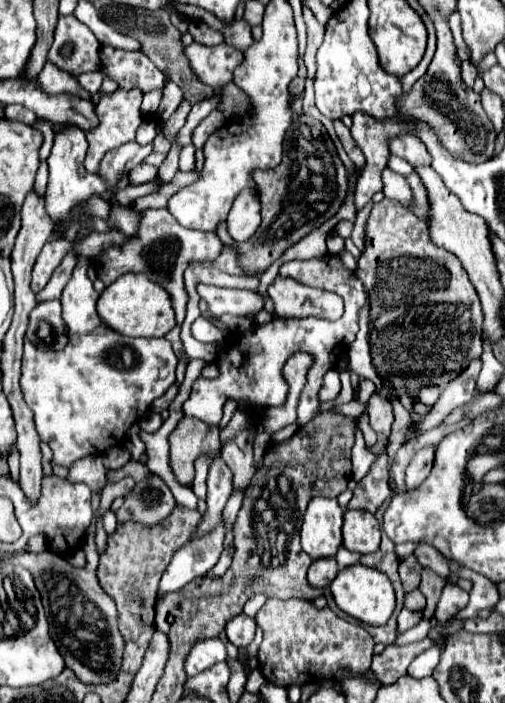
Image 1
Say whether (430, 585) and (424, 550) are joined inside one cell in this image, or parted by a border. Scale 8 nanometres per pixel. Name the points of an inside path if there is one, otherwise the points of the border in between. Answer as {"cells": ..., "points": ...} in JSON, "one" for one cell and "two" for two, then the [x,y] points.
{"cells":"two","points":[[422,567],[431,568],[437,575],[439,575],[439,577],[445,579],[445,583],[447,584]]}

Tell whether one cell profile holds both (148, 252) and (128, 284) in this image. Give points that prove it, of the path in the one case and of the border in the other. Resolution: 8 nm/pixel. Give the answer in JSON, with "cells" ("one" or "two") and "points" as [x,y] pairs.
{"cells":"two","points":[[106,286],[111,285],[111,283],[114,283],[119,277],[127,273],[146,275],[155,283],[161,285],[171,296],[176,326]]}

